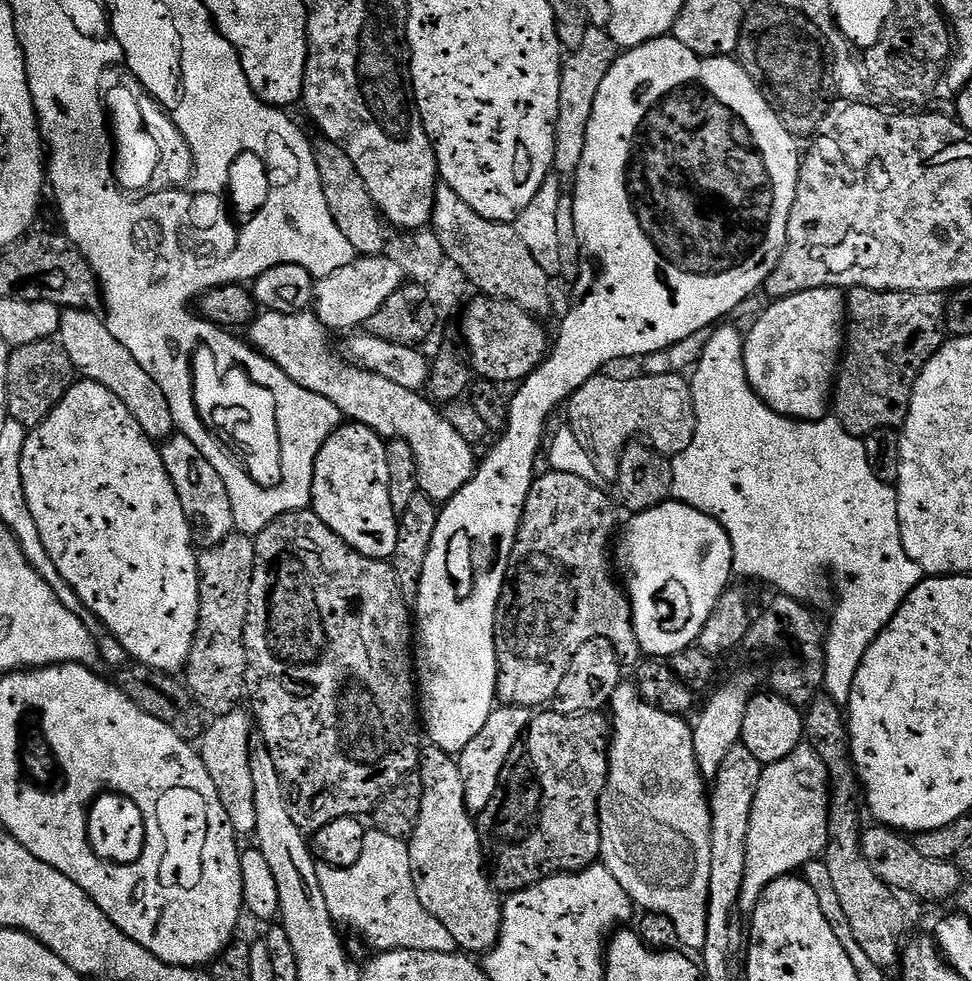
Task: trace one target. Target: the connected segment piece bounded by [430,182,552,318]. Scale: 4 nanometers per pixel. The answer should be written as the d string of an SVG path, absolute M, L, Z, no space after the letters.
M440 182L436 186L430 228L438 236L442 250L465 272L467 283L473 289L476 287L477 293L491 296L494 300L514 302L537 318L544 318L551 310L550 277L538 262L534 262L530 250L526 250L512 224L482 218L482 214L470 210L470 206L466 206L466 202L462 202L448 184Z

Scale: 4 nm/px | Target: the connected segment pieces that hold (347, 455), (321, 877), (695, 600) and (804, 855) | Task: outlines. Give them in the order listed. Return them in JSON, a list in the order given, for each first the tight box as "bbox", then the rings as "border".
[{"bbox":[310,422,400,561],"border":[[[344,422],[339,428],[326,438],[325,444],[318,451],[318,458],[314,466],[314,482],[312,483],[312,503],[310,505],[311,511],[318,514],[318,518],[322,518],[322,522],[326,522],[326,526],[330,526],[330,530],[334,530],[334,534],[338,534],[338,538],[342,538],[354,550],[358,550],[358,554],[369,556],[375,560],[391,561],[394,554],[394,546],[398,546],[398,526],[400,521],[398,513],[394,510],[394,506],[390,506],[390,490],[388,489],[388,471],[386,470],[386,450],[388,445],[385,437],[380,436],[374,430],[370,430],[361,424],[354,424],[351,422]]]},{"bbox":[317,830,457,954],"border":[[[368,830],[365,834],[365,849],[362,856],[349,868],[335,868],[333,865],[317,863],[318,882],[322,882],[322,895],[326,897],[326,906],[330,906],[330,914],[337,925],[353,928],[360,936],[365,936],[380,952],[394,950],[422,950],[434,954],[456,952],[457,946],[450,930],[434,918],[418,902],[418,894],[414,890],[414,878],[410,870],[410,854],[407,843],[398,838],[390,838],[390,834],[382,834]]]},{"bbox":[614,498,734,658],"border":[[[669,498],[657,508],[635,513],[631,519],[624,533],[623,528],[619,533],[614,560],[622,580],[624,575],[623,583],[632,602],[632,621],[638,634],[640,651],[648,658],[671,658],[699,641],[706,618],[710,618],[718,598],[730,587],[728,579],[734,576],[730,538],[714,518],[702,514],[702,510],[681,504],[675,498]]]},{"bbox":[741,742,829,914],"border":[[[805,742],[786,754],[786,758],[764,765],[764,773],[758,782],[758,794],[754,794],[754,806],[750,810],[750,834],[746,834],[746,876],[742,878],[741,913],[750,914],[756,909],[770,882],[791,876],[797,870],[803,870],[806,862],[823,857],[824,847],[828,844],[829,799],[828,771],[811,744]]]}]

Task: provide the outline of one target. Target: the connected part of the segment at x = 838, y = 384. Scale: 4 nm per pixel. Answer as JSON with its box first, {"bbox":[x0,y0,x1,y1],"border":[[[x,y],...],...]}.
{"bbox":[834,288,948,438],"border":[[[854,288],[846,296],[846,339],[842,349],[842,359],[834,381],[834,416],[840,421],[851,436],[861,438],[877,432],[883,428],[899,430],[904,427],[904,419],[910,410],[910,398],[920,377],[920,371],[934,358],[934,354],[946,342],[946,329],[948,328],[948,300],[943,292],[887,292],[886,290],[874,290],[873,288]]]}

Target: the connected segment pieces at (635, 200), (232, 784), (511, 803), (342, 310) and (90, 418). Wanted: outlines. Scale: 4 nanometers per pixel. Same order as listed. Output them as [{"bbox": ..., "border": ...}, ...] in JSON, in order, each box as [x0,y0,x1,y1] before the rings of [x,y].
[{"bbox":[414,35,802,753],"border":[[[671,35],[659,36],[637,48],[621,51],[610,66],[602,86],[598,86],[598,98],[594,98],[594,114],[590,114],[590,126],[586,130],[586,150],[574,177],[576,192],[571,193],[574,202],[574,226],[578,226],[578,238],[589,261],[596,260],[600,273],[588,288],[588,293],[569,310],[560,324],[560,337],[555,337],[550,354],[515,389],[516,397],[511,397],[508,406],[508,424],[499,433],[496,445],[489,450],[476,465],[472,480],[454,494],[439,509],[438,526],[434,526],[434,538],[430,542],[430,554],[426,554],[426,566],[422,566],[420,593],[414,602],[414,624],[418,629],[418,655],[414,664],[418,669],[418,712],[422,717],[422,728],[433,745],[443,752],[460,753],[472,741],[478,730],[486,726],[496,698],[496,607],[504,589],[504,579],[508,573],[510,554],[514,550],[516,535],[520,529],[520,519],[526,506],[526,498],[532,489],[537,475],[536,455],[541,455],[545,443],[543,428],[550,416],[592,376],[603,373],[607,364],[615,360],[628,360],[650,356],[653,352],[664,352],[671,344],[680,344],[691,338],[703,328],[711,329],[723,316],[728,316],[747,296],[763,289],[768,283],[768,275],[776,268],[788,239],[786,230],[790,222],[790,210],[794,206],[796,187],[802,163],[801,149],[796,149],[797,137],[786,130],[786,126],[774,114],[758,86],[746,74],[739,59],[727,56],[699,56],[694,50],[686,50],[682,42],[673,40]]]},{"bbox":[198,710,256,838],"border":[[[237,710],[215,717],[205,727],[198,744],[202,762],[214,782],[214,790],[218,790],[222,810],[226,810],[226,818],[230,818],[230,826],[240,838],[251,837],[256,830],[254,781],[250,775],[250,738],[253,734],[253,717],[247,711]]]},{"bbox":[480,710,610,894],"border":[[[540,710],[533,715],[528,724],[528,731],[522,739],[516,743],[514,750],[510,750],[510,758],[500,775],[498,790],[492,799],[491,815],[496,815],[496,821],[480,833],[480,845],[486,853],[486,868],[490,873],[490,879],[501,893],[511,894],[520,892],[524,888],[534,886],[539,880],[545,880],[547,876],[559,876],[562,872],[581,872],[600,860],[600,823],[598,822],[598,802],[602,790],[608,781],[608,750],[610,747],[610,720],[607,715],[599,712],[582,714],[581,716],[567,716],[551,710]]]},{"bbox":[314,254,405,332],"border":[[[384,254],[357,257],[350,265],[317,281],[314,314],[332,332],[363,327],[378,312],[378,307],[386,302],[386,298],[396,293],[405,280],[402,268]]]},{"bbox":[22,379,200,673],"border":[[[77,379],[70,390],[50,410],[44,421],[31,429],[26,438],[26,446],[22,446],[22,490],[26,490],[26,502],[30,506],[30,514],[34,514],[34,523],[38,526],[38,534],[42,534],[42,542],[54,566],[58,566],[58,574],[66,578],[66,582],[78,594],[78,598],[100,619],[109,636],[113,636],[122,644],[129,657],[135,663],[144,664],[154,671],[179,673],[187,665],[188,655],[198,630],[198,610],[200,609],[200,571],[196,565],[197,549],[192,543],[192,531],[186,522],[186,514],[182,514],[182,502],[178,502],[178,494],[174,490],[174,482],[170,482],[170,474],[166,474],[166,466],[160,457],[157,441],[151,440],[138,426],[134,414],[126,410],[126,406],[106,386],[93,380]]]}]

